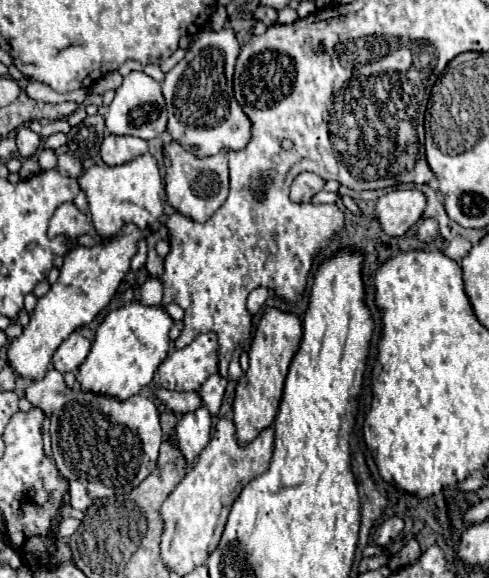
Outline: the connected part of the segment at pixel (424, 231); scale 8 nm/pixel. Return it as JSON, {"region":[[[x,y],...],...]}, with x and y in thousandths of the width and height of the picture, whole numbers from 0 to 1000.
{"region":[[[871,377],[855,394],[855,415],[883,419],[892,408],[896,408],[896,384],[888,377]]]}

